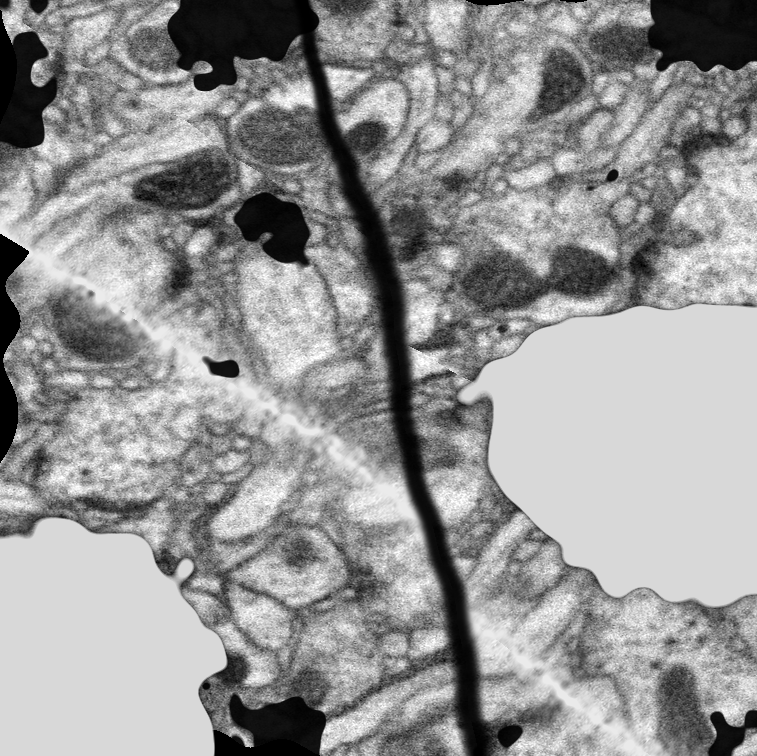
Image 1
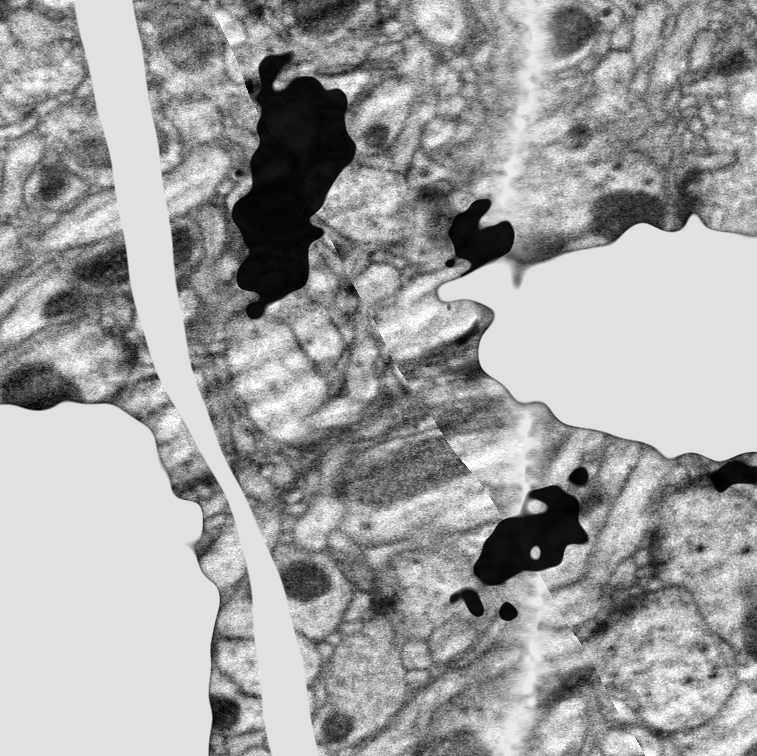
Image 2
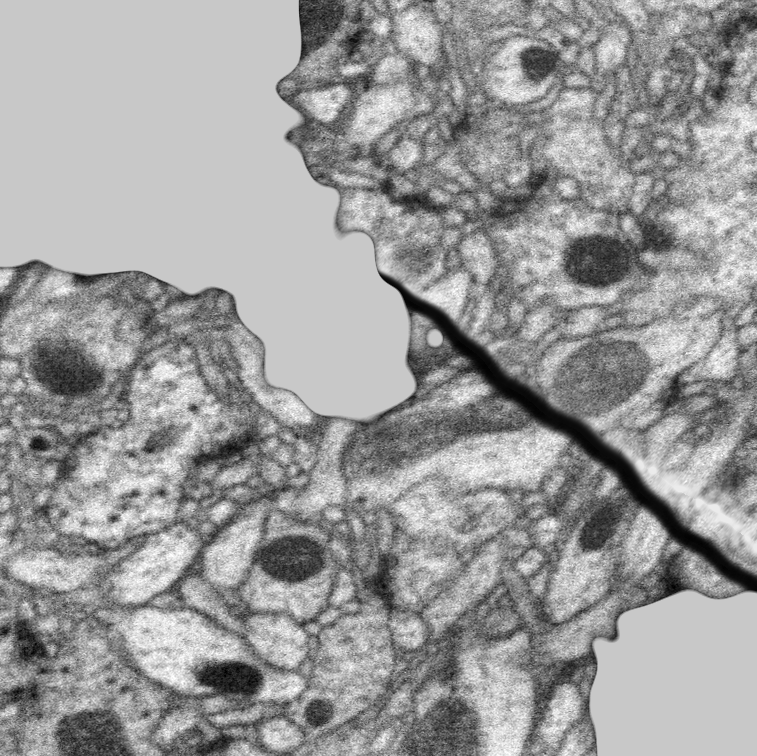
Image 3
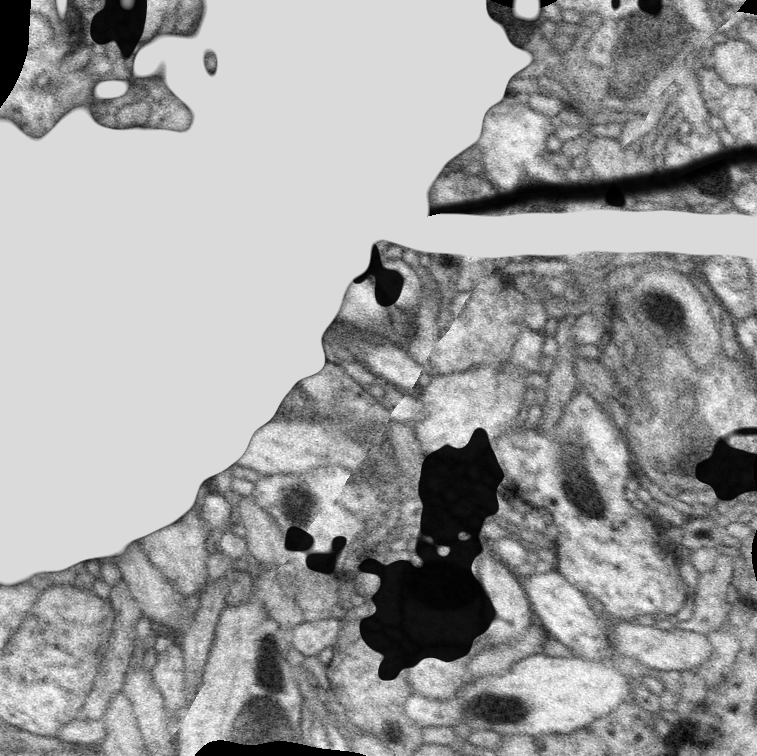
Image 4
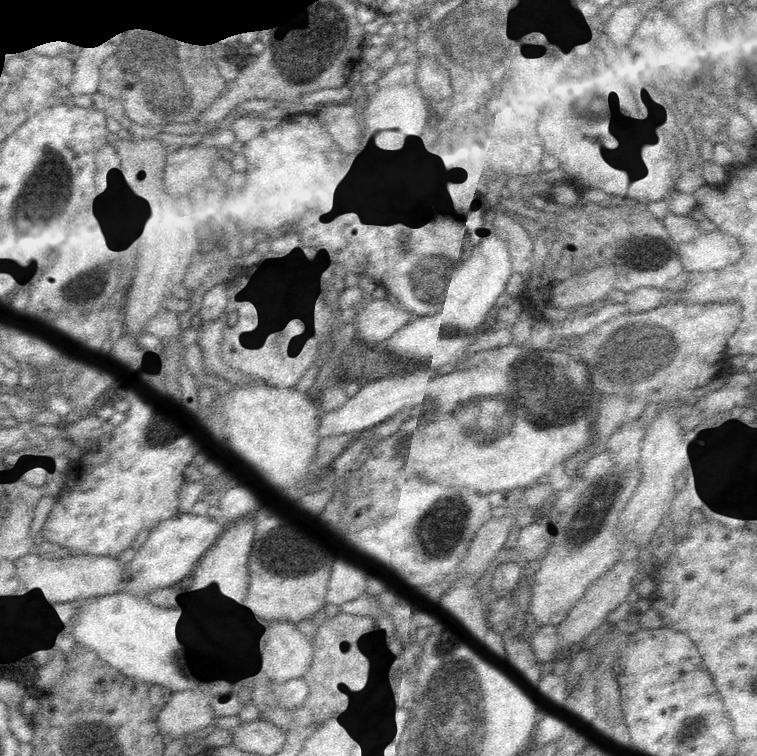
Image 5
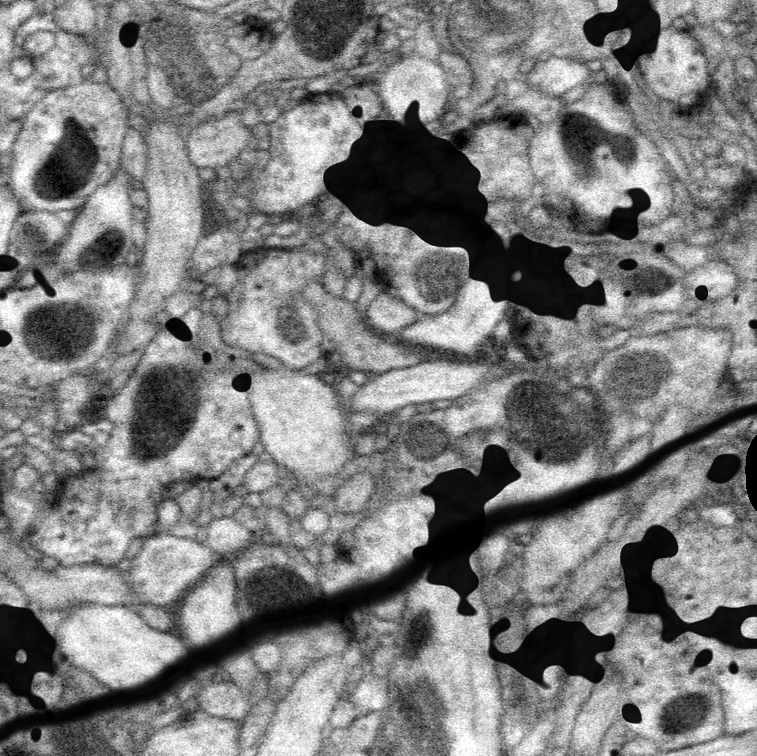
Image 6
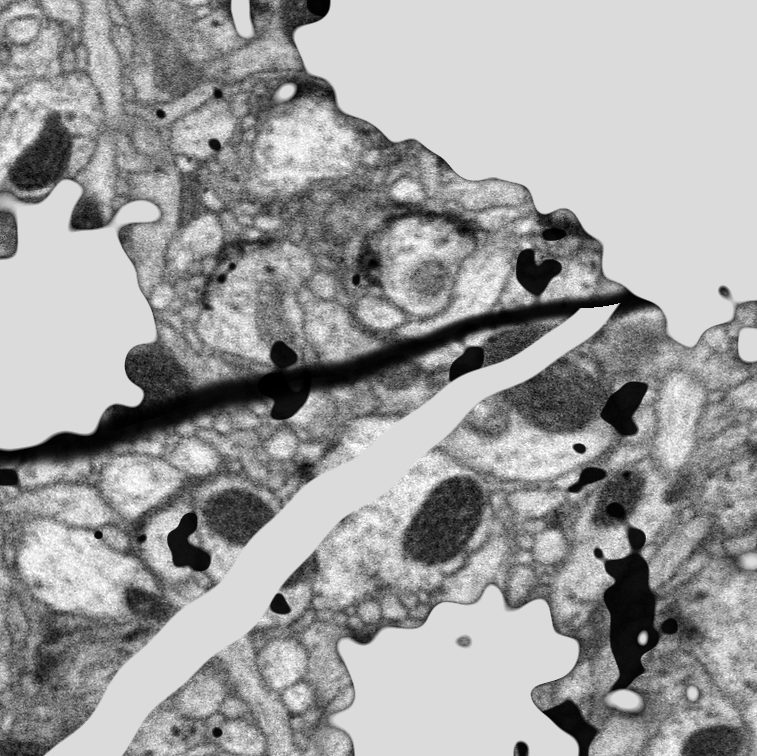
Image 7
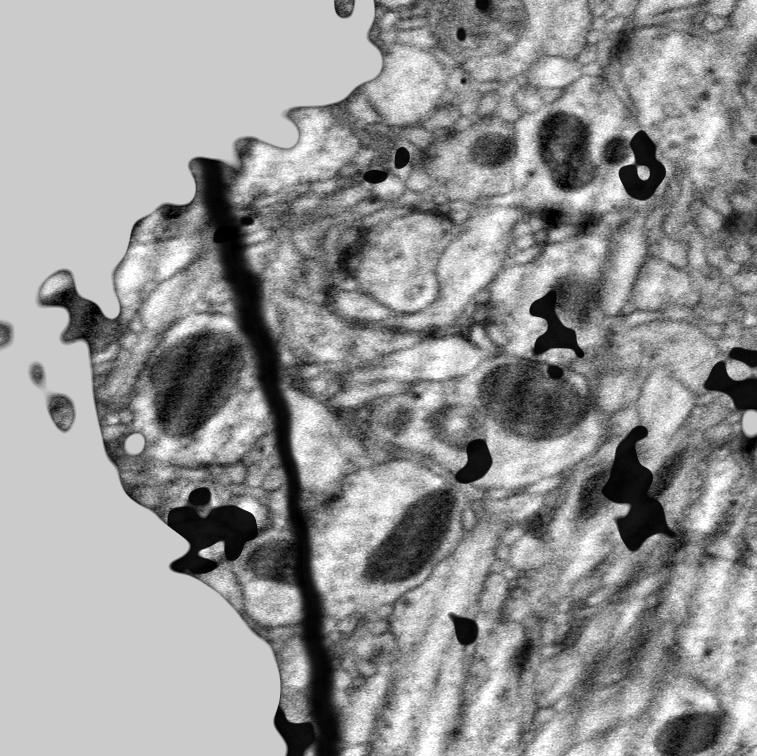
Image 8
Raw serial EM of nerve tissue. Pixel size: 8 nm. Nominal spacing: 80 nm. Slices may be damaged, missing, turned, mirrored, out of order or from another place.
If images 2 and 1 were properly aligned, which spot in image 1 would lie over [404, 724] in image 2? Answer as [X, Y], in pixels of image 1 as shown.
[373, 709]

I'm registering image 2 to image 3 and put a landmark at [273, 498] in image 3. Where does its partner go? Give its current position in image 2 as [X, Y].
[273, 523]

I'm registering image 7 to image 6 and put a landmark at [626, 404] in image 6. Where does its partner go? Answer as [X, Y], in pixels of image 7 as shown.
[627, 377]

